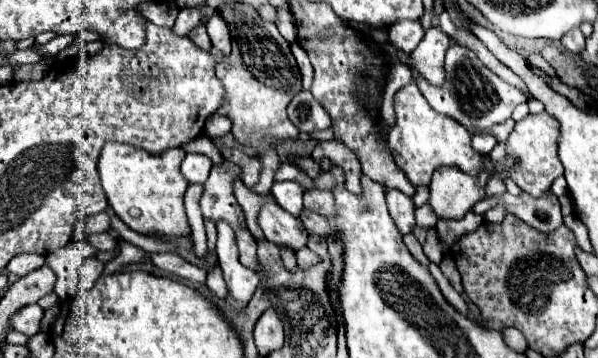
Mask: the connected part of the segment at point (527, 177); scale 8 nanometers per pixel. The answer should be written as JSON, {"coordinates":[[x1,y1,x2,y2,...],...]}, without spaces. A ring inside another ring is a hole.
{"coordinates":[[547,112,529,114,521,122,517,122,505,142,507,154,515,158,515,166,509,172,501,174,503,180,509,176,523,192,539,198,539,194,547,192,553,180,563,174,563,166,557,156,557,140,559,140,559,122]]}

